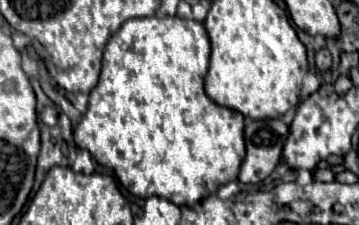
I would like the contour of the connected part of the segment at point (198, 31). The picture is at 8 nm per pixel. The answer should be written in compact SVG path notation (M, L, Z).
M169 16L169 18L133 18L127 20L107 42L105 52L103 52L103 68L101 68L101 78L99 84L91 90L89 94L89 108L83 114L81 122L75 128L75 144L79 148L85 148L91 152L91 156L105 168L111 168L115 176L119 178L121 186L127 188L133 196L139 198L149 198L149 196L159 196L165 200L171 200L177 206L193 206L195 202L211 196L219 186L231 182L237 178L241 162L245 158L245 136L243 136L243 114L225 106L215 104L203 90L203 78L209 68L209 36L205 32L205 26L202 22L195 20L183 20L179 16Z

